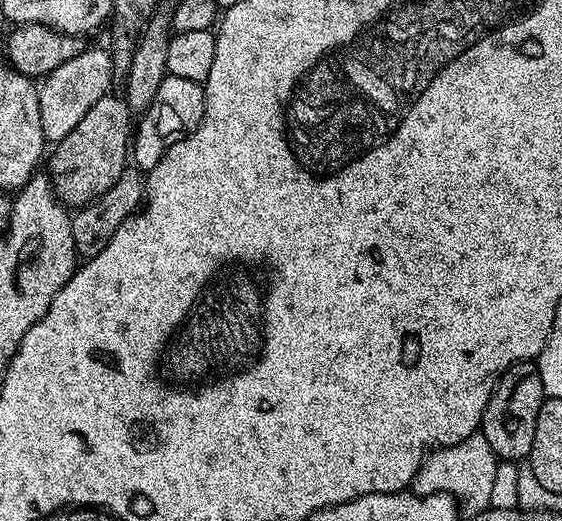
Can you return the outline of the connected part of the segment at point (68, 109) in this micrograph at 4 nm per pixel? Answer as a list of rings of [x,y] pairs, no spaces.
[[[86,49],[79,53],[79,57],[71,57],[71,61],[63,61],[59,69],[44,76],[37,96],[39,97],[39,121],[43,121],[43,133],[50,144],[56,145],[63,137],[83,121],[87,109],[95,105],[110,94],[109,75],[111,76],[111,55],[108,50],[92,51]]]

